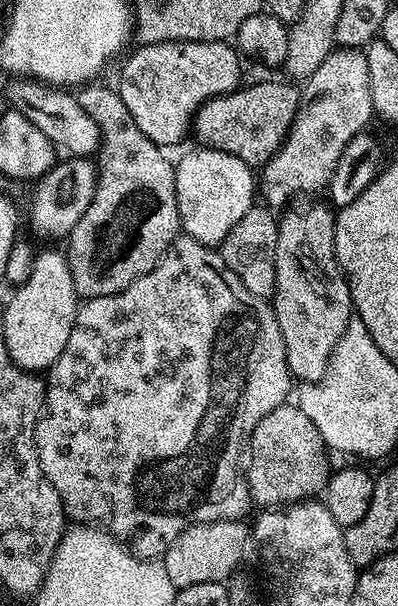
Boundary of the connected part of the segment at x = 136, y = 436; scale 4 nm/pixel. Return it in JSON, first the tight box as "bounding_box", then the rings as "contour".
{"bounding_box":[36,234,294,560],"contour":[[[187,234],[177,235],[164,256],[142,278],[130,282],[120,292],[109,296],[94,296],[85,299],[76,309],[74,326],[66,350],[58,354],[51,368],[46,372],[44,410],[36,421],[36,453],[44,478],[54,486],[58,498],[64,503],[64,511],[73,521],[84,526],[104,529],[113,536],[126,551],[139,560],[156,560],[192,524],[218,522],[219,520],[244,520],[248,507],[253,507],[252,495],[248,493],[248,481],[242,475],[240,443],[254,431],[256,424],[270,410],[289,399],[294,377],[288,370],[286,346],[282,342],[282,330],[278,330],[276,316],[268,300],[259,300],[226,266],[226,262],[215,247],[198,242]]]}

